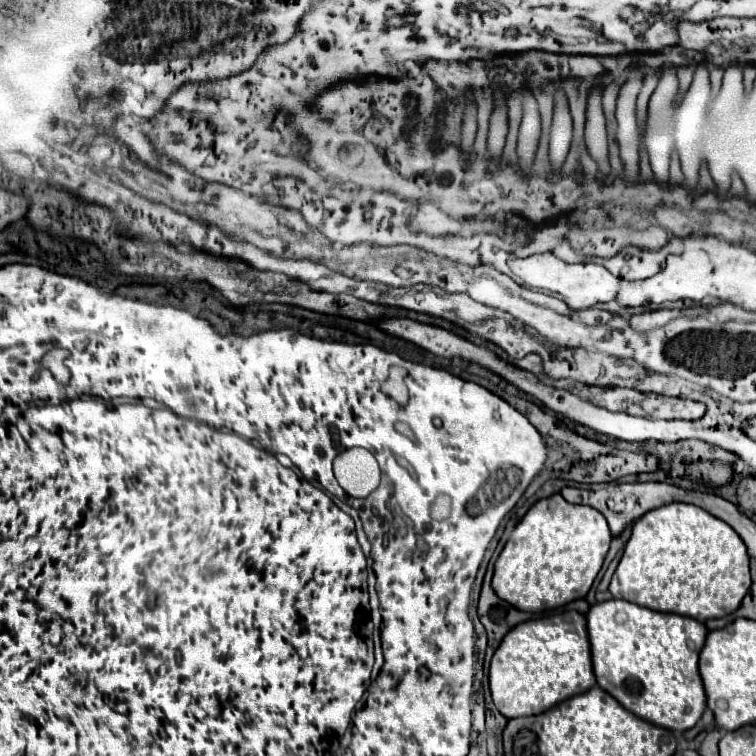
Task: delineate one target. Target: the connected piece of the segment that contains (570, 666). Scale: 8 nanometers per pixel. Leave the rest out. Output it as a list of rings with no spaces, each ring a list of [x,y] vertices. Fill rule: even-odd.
[[[579,612],[529,620],[513,628],[499,644],[489,666],[489,688],[495,708],[505,718],[533,716],[557,702],[595,686],[585,616]]]

